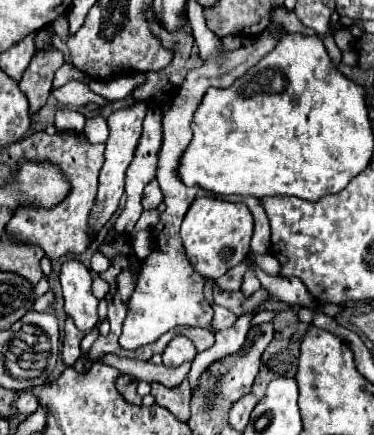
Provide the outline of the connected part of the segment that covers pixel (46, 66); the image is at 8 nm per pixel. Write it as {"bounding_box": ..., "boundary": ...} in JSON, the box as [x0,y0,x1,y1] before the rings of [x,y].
{"bounding_box":[19,48,63,114],"boundary":[[[53,48],[51,52],[37,52],[33,56],[23,78],[19,80],[21,92],[29,98],[31,114],[39,112],[45,106],[47,96],[51,92],[53,76],[61,66],[63,66],[63,54],[57,48]]]}

